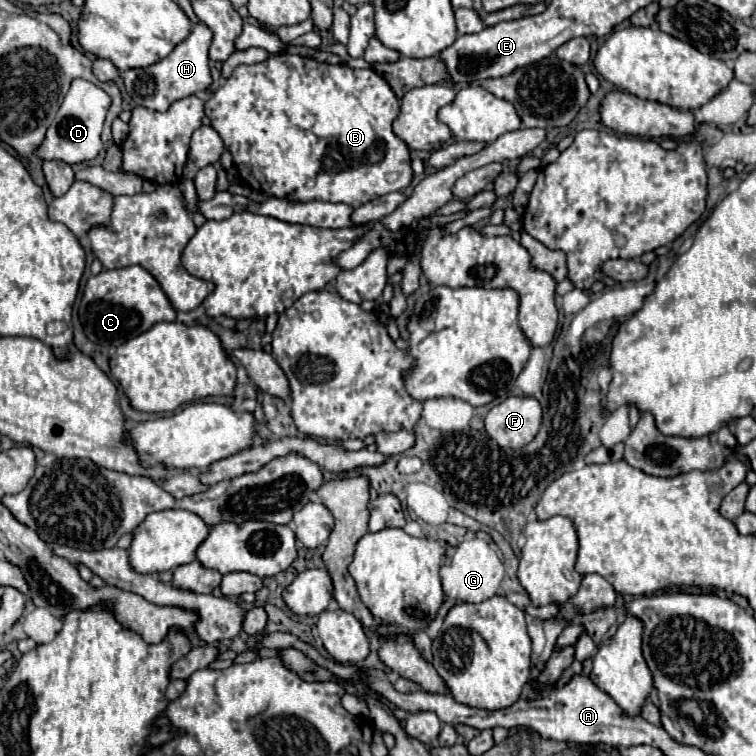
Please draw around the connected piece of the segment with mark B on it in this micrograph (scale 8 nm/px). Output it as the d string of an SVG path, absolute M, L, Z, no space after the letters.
M290 53L274 55L264 63L236 67L226 85L206 101L210 125L222 137L242 181L250 189L260 189L270 197L290 197L300 203L330 201L350 207L410 185L410 149L392 131L392 121L398 113L398 97L376 71L320 63L312 57Z

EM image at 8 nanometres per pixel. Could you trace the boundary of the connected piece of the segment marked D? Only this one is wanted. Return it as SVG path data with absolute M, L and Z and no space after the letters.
M74 79L68 95L64 97L58 109L56 119L48 127L46 139L42 147L38 149L38 157L48 159L48 161L58 159L68 165L92 161L94 157L98 157L98 153L102 151L100 133L102 133L102 123L104 123L108 107L110 107L110 97L100 87L96 87L94 83L86 79Z

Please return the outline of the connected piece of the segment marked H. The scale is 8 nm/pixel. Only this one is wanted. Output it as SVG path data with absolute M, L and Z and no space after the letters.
M194 23L190 35L182 43L178 43L168 57L160 59L150 67L128 69L122 73L128 95L142 107L148 107L152 111L166 111L174 101L208 89L208 85L212 83L208 65L210 43L212 43L212 31L204 23Z

